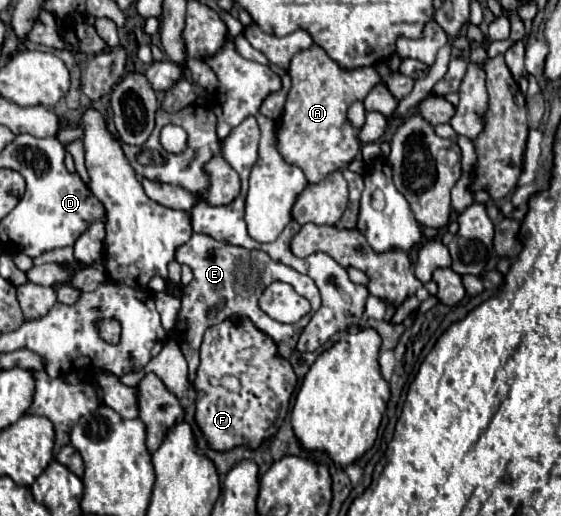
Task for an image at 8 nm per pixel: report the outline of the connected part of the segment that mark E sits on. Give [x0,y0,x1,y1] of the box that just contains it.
[175,233,321,387]

